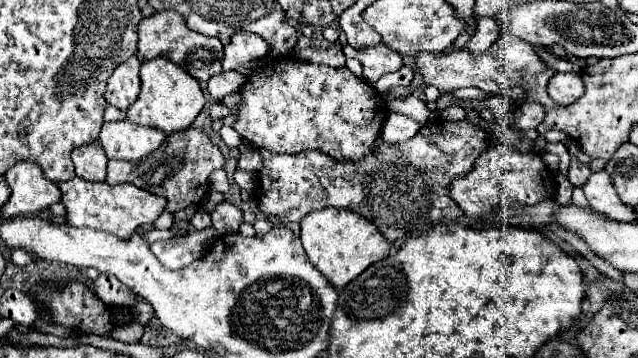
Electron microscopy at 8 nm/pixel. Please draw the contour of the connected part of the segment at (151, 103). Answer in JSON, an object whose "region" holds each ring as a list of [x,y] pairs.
{"region":[[[158,57],[158,59],[142,61],[140,79],[142,79],[142,91],[138,99],[126,111],[126,117],[132,123],[156,127],[164,133],[174,133],[174,131],[190,127],[196,115],[204,107],[204,93],[200,83],[192,79],[186,71],[176,67],[176,63],[172,63],[170,59]]]}

